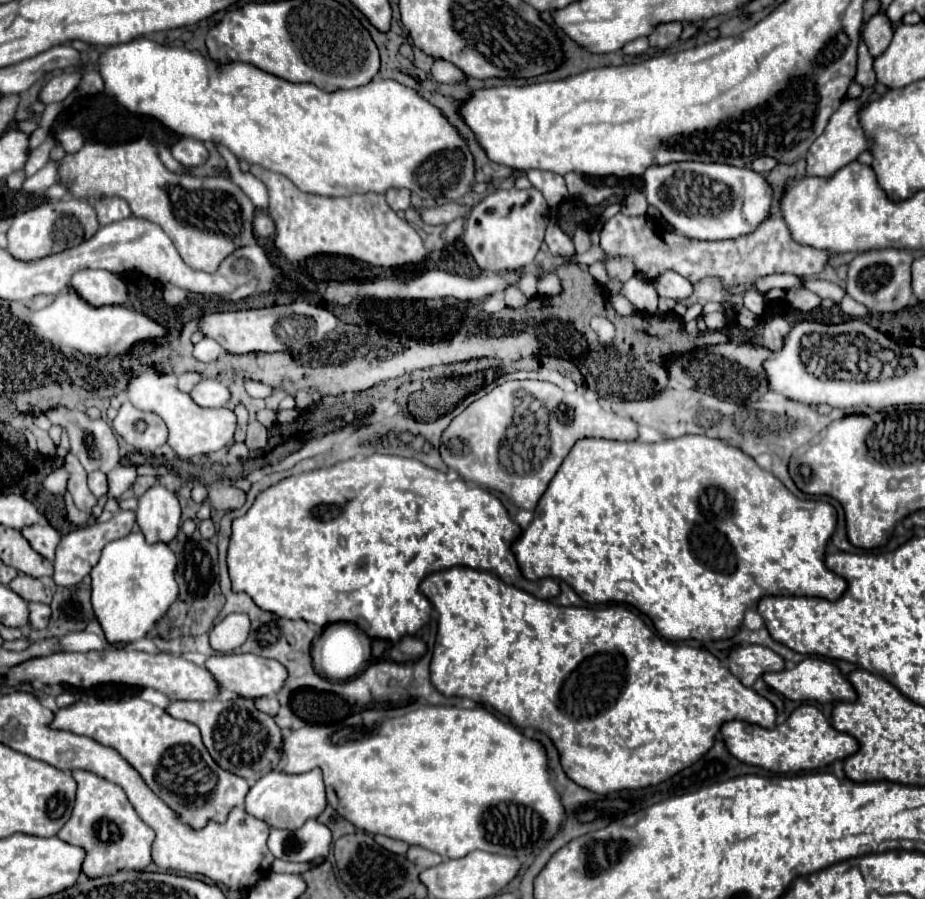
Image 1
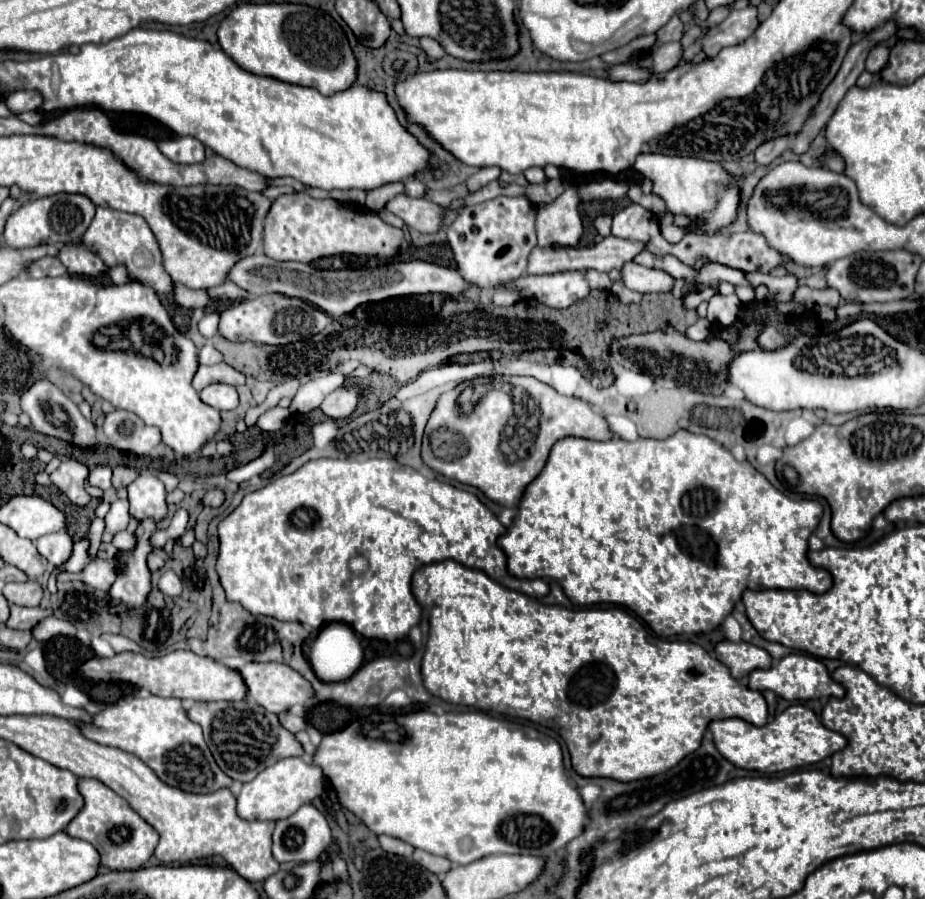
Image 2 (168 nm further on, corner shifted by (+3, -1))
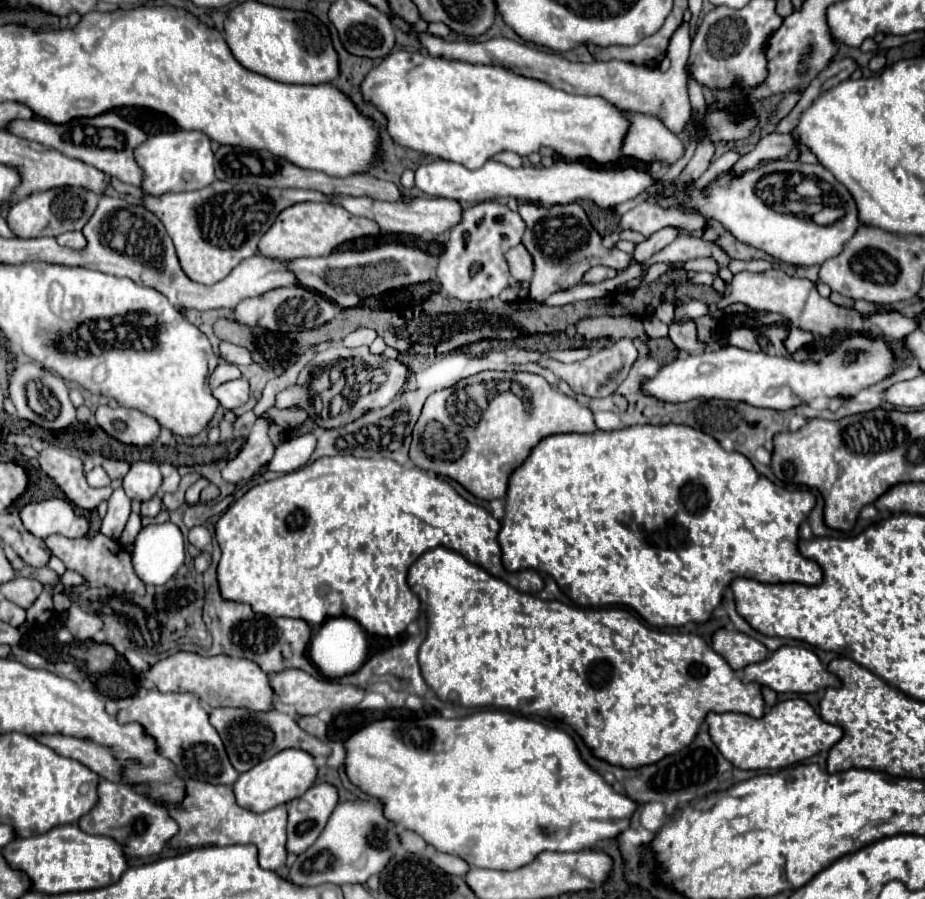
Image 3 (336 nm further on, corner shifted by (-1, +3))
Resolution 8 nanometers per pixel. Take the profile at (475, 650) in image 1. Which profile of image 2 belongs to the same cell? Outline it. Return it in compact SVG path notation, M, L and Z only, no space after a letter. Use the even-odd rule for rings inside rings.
M442 561L442 563L430 563L420 567L414 577L412 577L412 593L418 599L422 607L428 607L430 611L430 635L426 643L426 653L422 659L422 679L424 687L456 705L468 705L468 707L478 707L482 711L492 711L506 715L510 719L526 719L536 725L554 729L566 743L570 759L572 759L572 769L582 775L582 777L604 777L604 779L614 779L614 781L638 781L646 777L654 777L660 773L666 773L674 765L678 765L688 753L694 753L700 747L700 741L714 719L728 719L728 717L740 717L756 727L766 725L768 719L768 707L760 691L752 691L748 687L740 687L736 679L732 679L730 671L726 665L722 665L718 659L710 657L700 645L688 643L688 641L668 641L662 639L654 633L648 631L636 617L632 617L628 611L612 607L612 609L578 609L570 611L560 605L542 605L536 599L506 589L504 585L492 581L486 573L468 569L456 561Z

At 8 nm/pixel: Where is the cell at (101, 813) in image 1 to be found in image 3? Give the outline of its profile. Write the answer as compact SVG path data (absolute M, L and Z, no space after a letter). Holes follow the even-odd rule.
M102 779L98 785L98 795L98 805L78 821L80 829L92 835L104 835L114 839L116 843L126 847L126 853L130 857L160 855L168 841L178 833L178 825L168 815L168 809L148 801L144 795L132 791L128 785Z

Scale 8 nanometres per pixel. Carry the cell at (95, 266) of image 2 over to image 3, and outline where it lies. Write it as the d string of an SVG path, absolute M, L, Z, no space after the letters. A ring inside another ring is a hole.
M68 231L68 233L62 233L56 237L56 241L64 247L70 247L70 249L84 249L86 247L86 239L80 231Z

